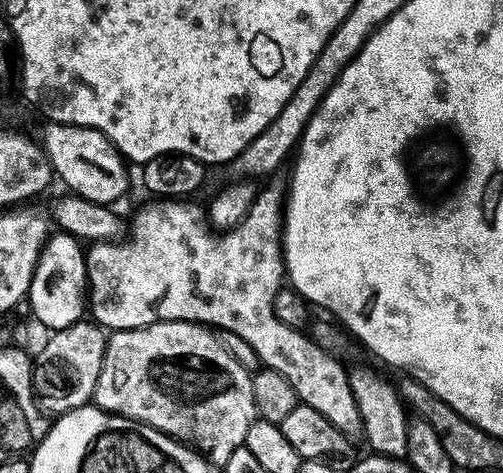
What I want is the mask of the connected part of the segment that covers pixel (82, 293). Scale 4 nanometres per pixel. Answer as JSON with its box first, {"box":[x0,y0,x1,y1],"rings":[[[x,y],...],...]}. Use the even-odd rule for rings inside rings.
{"box":[28,232,88,331],"rings":[[[51,232],[46,246],[38,256],[36,271],[32,275],[28,306],[34,317],[46,331],[63,329],[83,320],[88,309],[88,286],[86,284],[86,254],[83,242],[71,233]]]}

